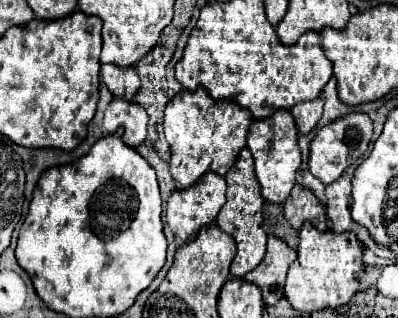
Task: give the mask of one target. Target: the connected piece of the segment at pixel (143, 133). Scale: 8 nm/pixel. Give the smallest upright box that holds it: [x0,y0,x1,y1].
[103,98,147,148]

